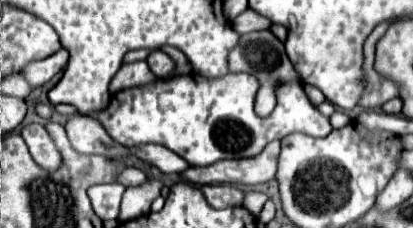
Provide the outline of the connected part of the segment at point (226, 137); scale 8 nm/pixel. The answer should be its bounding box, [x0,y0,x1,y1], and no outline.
[94,73,332,165]

